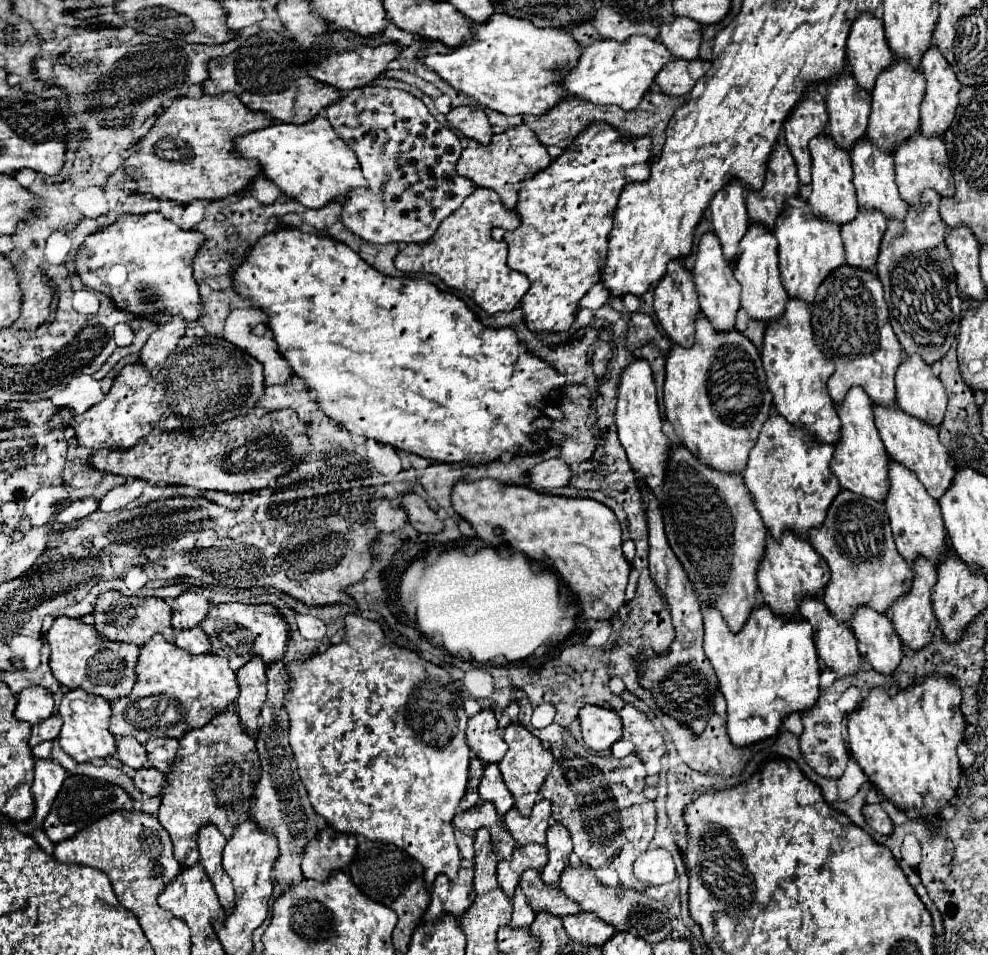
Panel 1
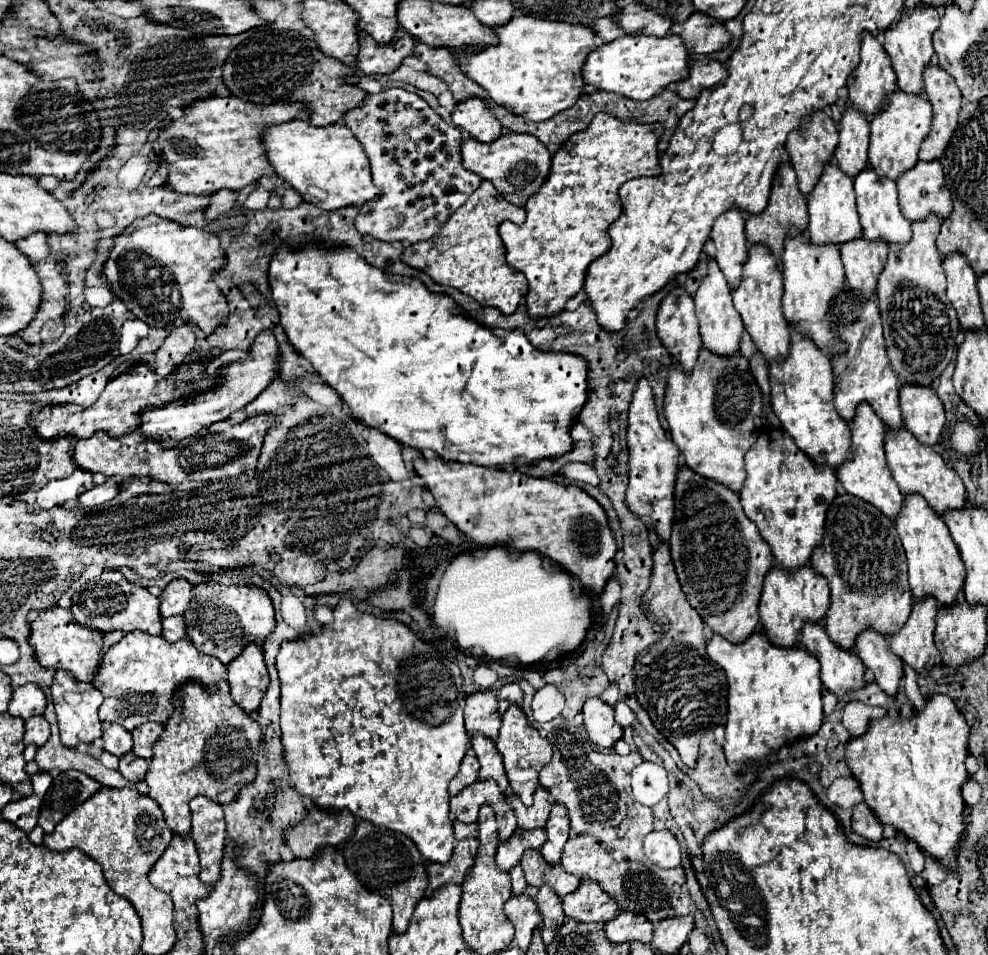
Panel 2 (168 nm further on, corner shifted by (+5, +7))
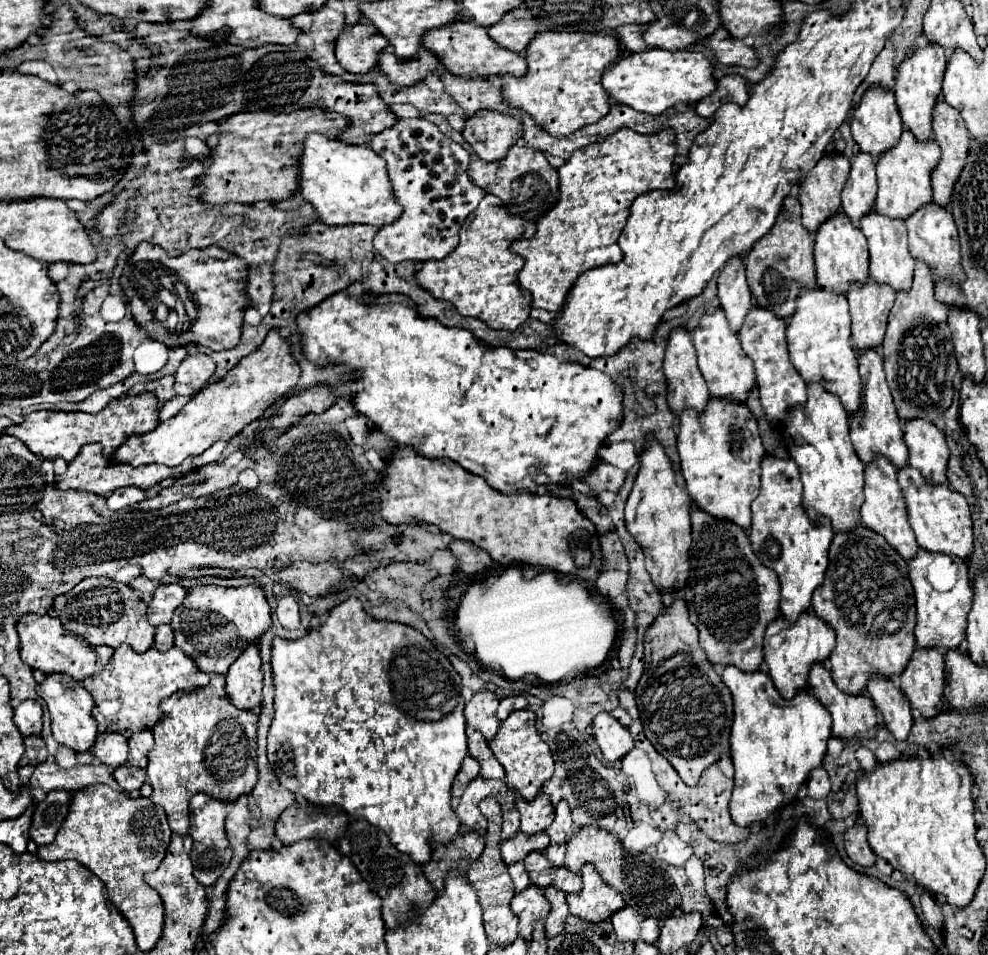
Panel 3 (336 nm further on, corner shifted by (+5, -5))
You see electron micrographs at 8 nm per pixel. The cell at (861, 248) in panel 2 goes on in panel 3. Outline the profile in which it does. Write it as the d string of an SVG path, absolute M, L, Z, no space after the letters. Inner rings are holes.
M870 279L866 285L852 285L848 291L848 303L850 303L850 317L852 317L852 347L856 351L868 351L878 349L884 341L888 313L894 307L896 293L888 285L878 285L874 279Z

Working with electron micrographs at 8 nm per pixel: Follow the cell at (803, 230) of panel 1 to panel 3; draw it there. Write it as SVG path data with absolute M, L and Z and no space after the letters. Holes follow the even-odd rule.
M820 287L808 291L802 289L798 297L798 309L794 317L788 321L786 337L788 337L788 349L790 349L790 361L796 367L796 371L802 375L806 383L818 383L828 393L834 393L840 397L844 409L848 413L858 411L858 403L862 401L862 379L858 375L858 359L850 345L850 315L848 315L848 301L844 295L834 295L832 291L824 291Z

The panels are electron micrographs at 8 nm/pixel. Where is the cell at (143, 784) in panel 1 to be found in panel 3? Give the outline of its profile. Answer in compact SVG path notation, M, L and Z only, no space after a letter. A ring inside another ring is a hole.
M120 765L114 769L114 779L116 783L124 789L124 791L136 791L142 787L142 783L146 781L146 773L138 767L130 767L130 765Z

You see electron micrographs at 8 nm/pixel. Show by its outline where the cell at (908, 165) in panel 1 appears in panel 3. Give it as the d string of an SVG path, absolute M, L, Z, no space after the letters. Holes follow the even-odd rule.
M930 203L918 209L914 215L906 219L908 227L908 249L914 259L924 261L932 269L934 283L946 279L950 283L962 283L962 267L960 267L960 249L958 249L958 231L954 219L948 209Z

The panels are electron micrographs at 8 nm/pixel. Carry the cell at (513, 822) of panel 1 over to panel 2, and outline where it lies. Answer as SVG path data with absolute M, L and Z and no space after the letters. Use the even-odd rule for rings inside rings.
M538 787L534 793L534 803L530 807L522 805L522 801L514 795L508 797L510 807L516 813L516 821L518 821L518 829L528 831L528 829L542 829L546 825L548 813L552 809L550 803L550 793L544 787Z

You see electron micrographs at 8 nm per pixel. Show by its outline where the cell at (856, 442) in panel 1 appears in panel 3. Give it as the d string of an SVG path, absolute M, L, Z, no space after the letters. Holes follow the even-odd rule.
M876 457L874 463L866 465L866 487L864 487L864 505L862 505L862 525L870 531L888 539L888 543L902 555L902 559L914 559L918 553L918 543L914 531L906 519L906 503L902 503L902 489L898 487L896 469L886 457Z

